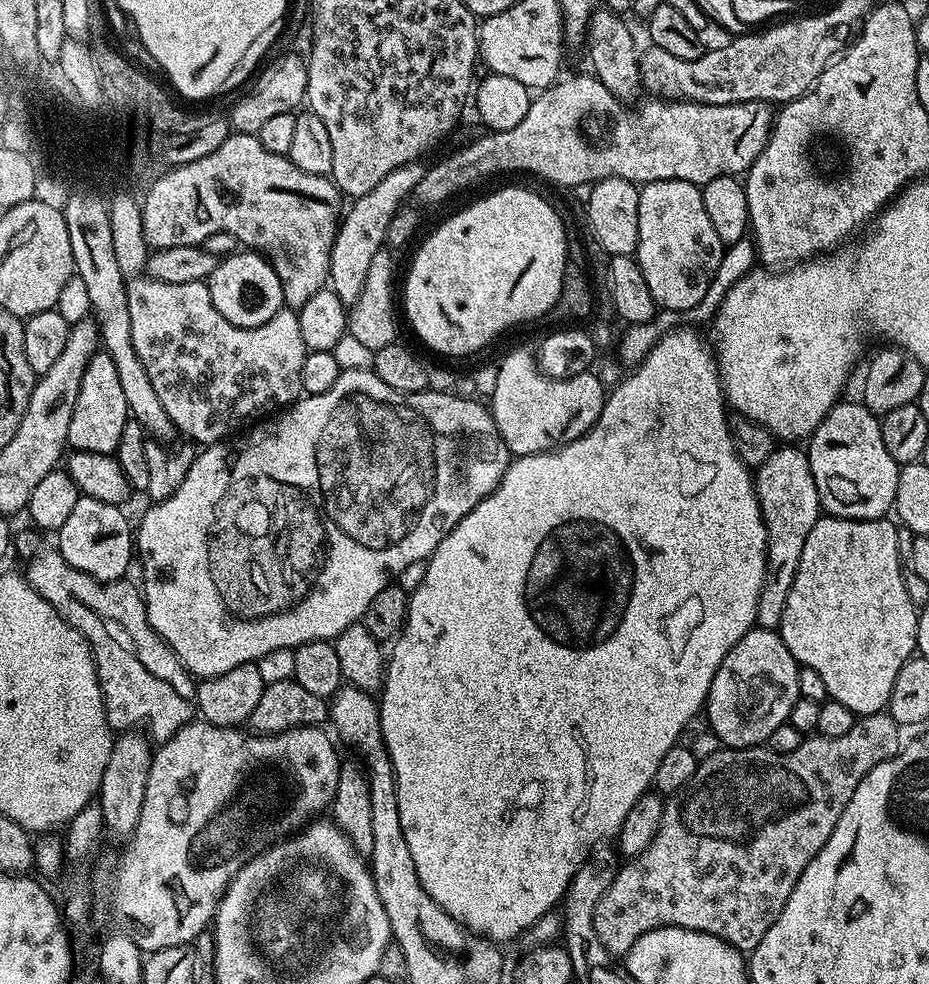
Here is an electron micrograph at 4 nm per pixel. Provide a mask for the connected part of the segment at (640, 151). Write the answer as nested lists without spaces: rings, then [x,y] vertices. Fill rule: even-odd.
[[[591,74],[564,79],[557,79],[556,83],[543,89],[533,99],[530,110],[526,110],[526,118],[522,118],[514,130],[489,131],[484,134],[488,136],[438,161],[433,168],[429,167],[422,182],[418,182],[415,199],[420,199],[424,204],[440,204],[447,196],[456,196],[463,188],[478,183],[483,176],[508,172],[511,168],[516,172],[533,172],[564,188],[572,188],[575,184],[588,186],[611,176],[626,178],[637,186],[659,180],[681,180],[703,186],[719,176],[739,177],[747,173],[758,154],[762,154],[774,123],[773,105],[765,104],[762,100],[745,104],[700,104],[697,100],[660,98],[664,100],[648,100],[638,105],[635,112],[625,107],[617,96],[610,94],[610,90],[606,90],[606,86],[602,86],[602,82]]]

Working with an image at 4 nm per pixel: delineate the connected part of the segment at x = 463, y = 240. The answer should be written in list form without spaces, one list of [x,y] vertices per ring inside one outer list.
[[[500,188],[489,196],[473,202],[469,208],[456,212],[445,224],[440,224],[424,240],[424,245],[416,252],[412,265],[408,268],[408,277],[404,280],[404,312],[412,323],[414,331],[420,335],[420,340],[428,348],[441,352],[444,356],[468,356],[479,348],[484,348],[499,332],[512,328],[515,324],[524,324],[527,320],[536,320],[539,316],[547,317],[552,308],[558,302],[564,271],[568,268],[570,257],[568,257],[568,236],[564,233],[564,224],[560,216],[539,196],[528,188]]]

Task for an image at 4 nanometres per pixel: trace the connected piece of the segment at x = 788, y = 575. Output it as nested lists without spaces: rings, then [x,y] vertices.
[[[796,446],[777,447],[764,460],[759,461],[754,472],[756,497],[760,499],[760,509],[764,515],[764,525],[768,531],[768,569],[764,579],[764,589],[758,598],[756,624],[769,630],[779,629],[782,614],[786,610],[786,598],[802,558],[802,546],[810,530],[814,530],[822,515],[818,486],[814,486],[814,474],[810,470],[807,451]]]

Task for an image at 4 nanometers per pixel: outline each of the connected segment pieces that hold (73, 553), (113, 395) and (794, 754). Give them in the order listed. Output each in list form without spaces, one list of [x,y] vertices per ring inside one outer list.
[[[77,495],[74,510],[58,530],[58,551],[74,570],[82,570],[95,580],[111,582],[127,577],[128,567],[134,564],[134,528],[124,517],[123,507],[110,502],[98,502],[98,498]]]
[[[97,350],[82,374],[78,398],[74,402],[74,414],[70,414],[67,447],[78,452],[97,452],[103,456],[115,453],[129,419],[128,403],[122,395],[114,361],[108,352]]]
[[[887,711],[875,712],[869,716],[862,716],[857,719],[854,726],[850,726],[850,731],[842,734],[839,738],[830,738],[819,734],[809,735],[801,739],[798,750],[790,750],[790,754],[778,754],[767,746],[757,746],[754,748],[729,748],[721,747],[721,752],[716,752],[713,756],[708,756],[699,761],[696,765],[694,778],[690,778],[688,787],[679,794],[673,795],[664,805],[662,822],[658,826],[658,834],[654,842],[642,854],[631,857],[613,875],[612,881],[608,884],[608,889],[601,896],[598,906],[592,911],[594,914],[594,930],[596,937],[606,946],[606,950],[612,953],[613,957],[627,957],[630,946],[638,942],[644,934],[655,928],[685,928],[695,932],[705,932],[711,936],[717,936],[719,940],[724,940],[731,944],[733,948],[740,949],[741,953],[750,954],[766,938],[766,930],[774,926],[778,914],[786,906],[790,894],[794,894],[794,886],[798,886],[798,878],[802,878],[802,870],[810,866],[810,862],[826,846],[830,834],[834,834],[834,826],[838,826],[838,818],[842,818],[842,810],[854,798],[854,790],[858,790],[858,782],[866,778],[870,770],[874,770],[876,764],[881,764],[884,760],[892,760],[901,750],[902,739],[900,740],[901,725],[896,723],[893,716]]]

